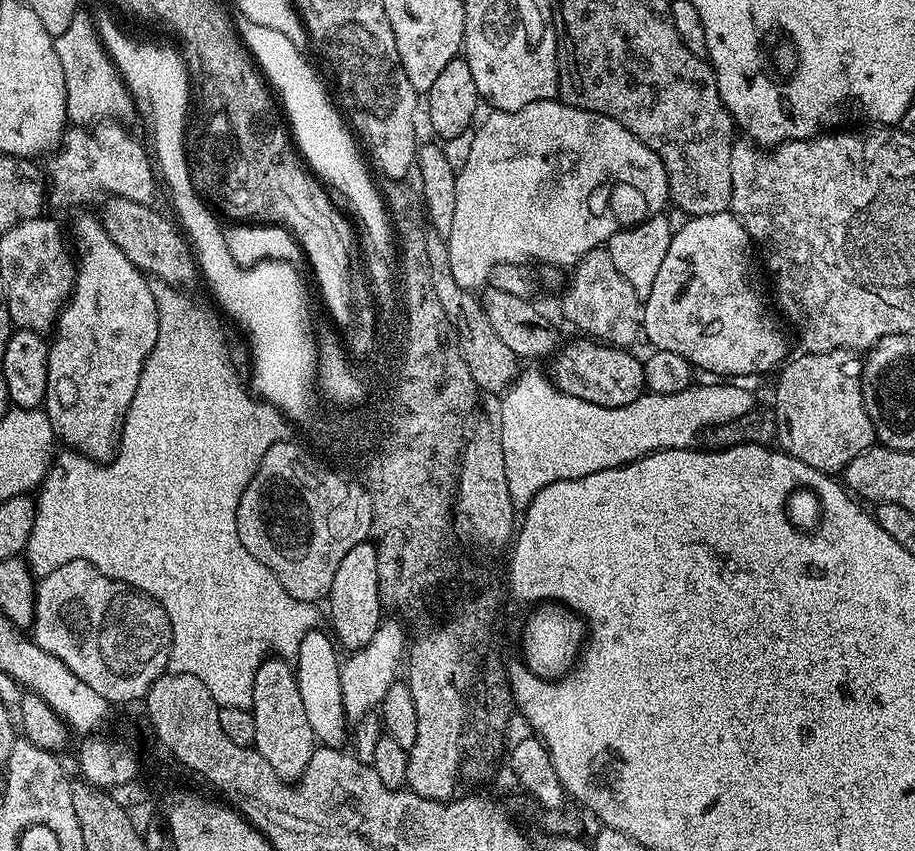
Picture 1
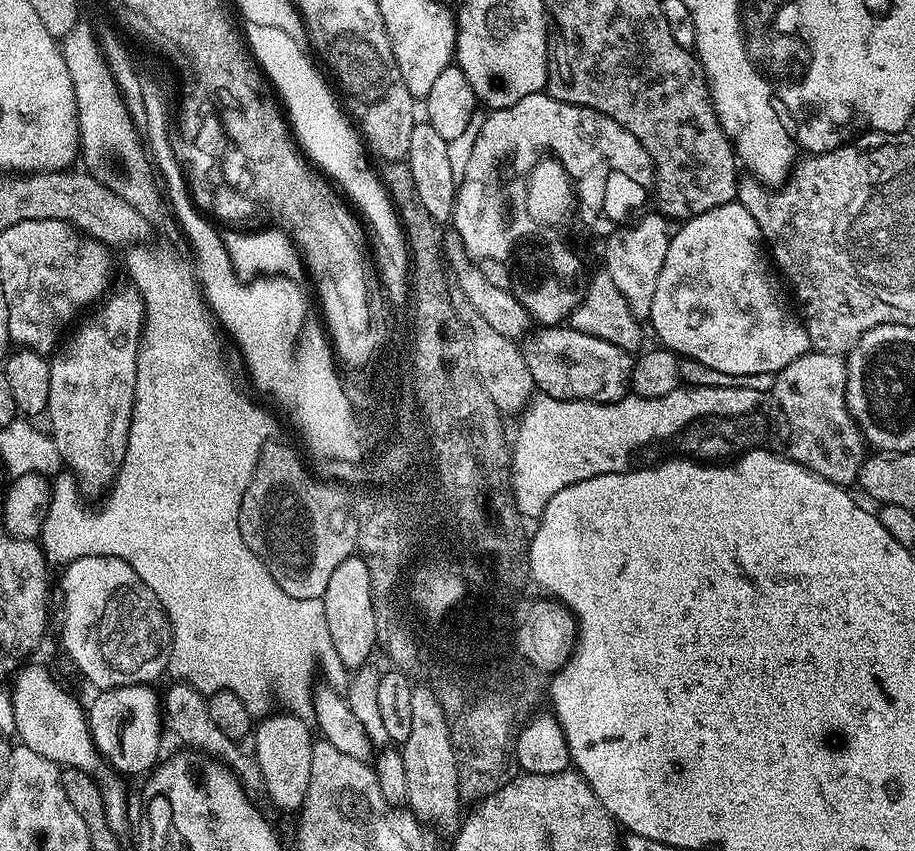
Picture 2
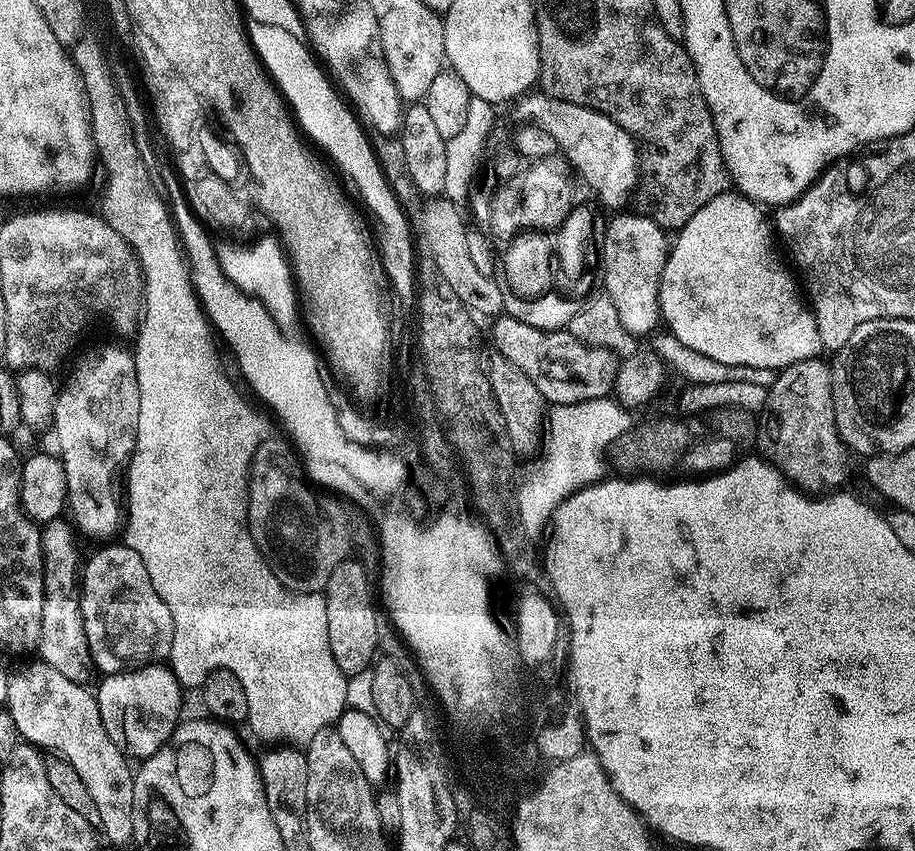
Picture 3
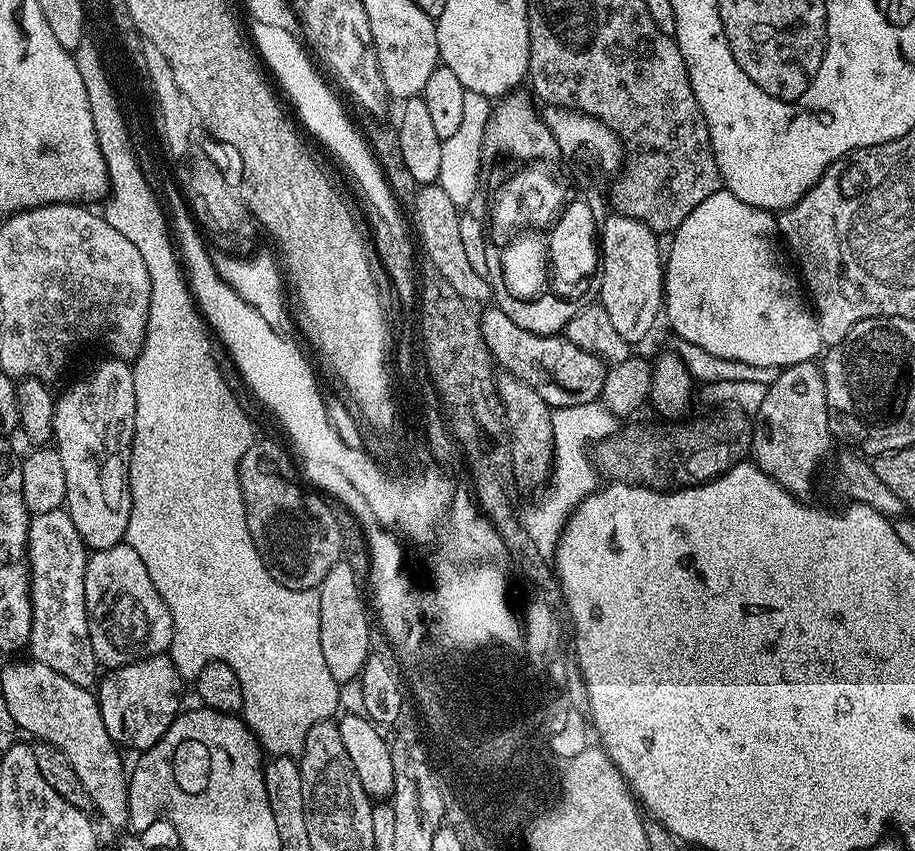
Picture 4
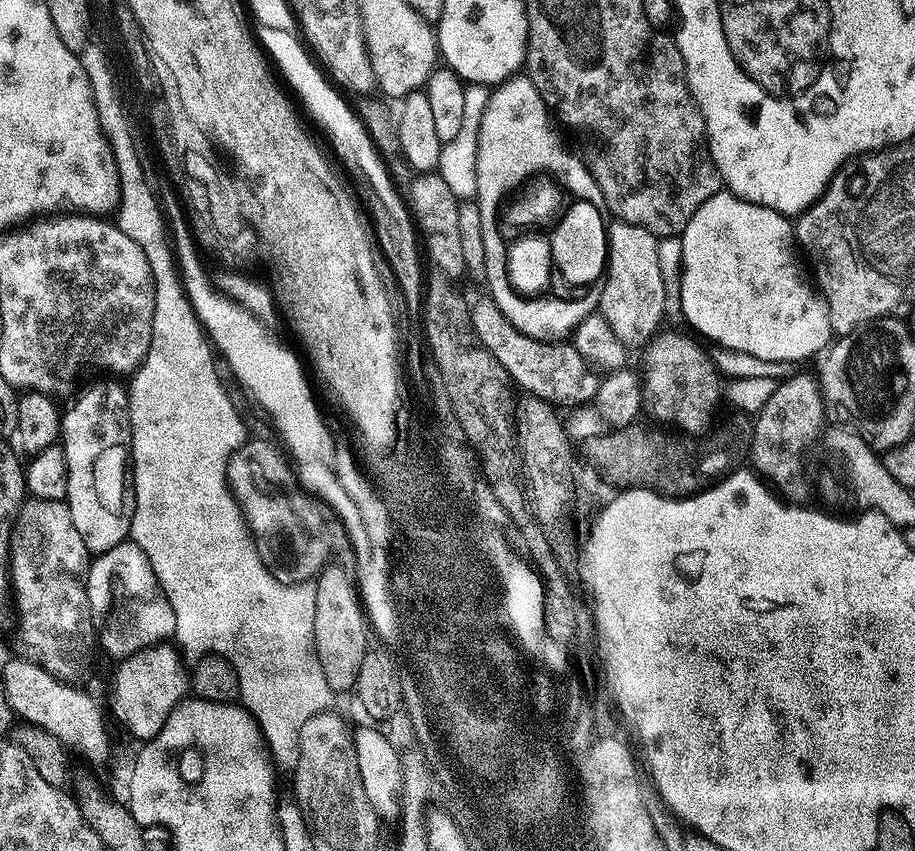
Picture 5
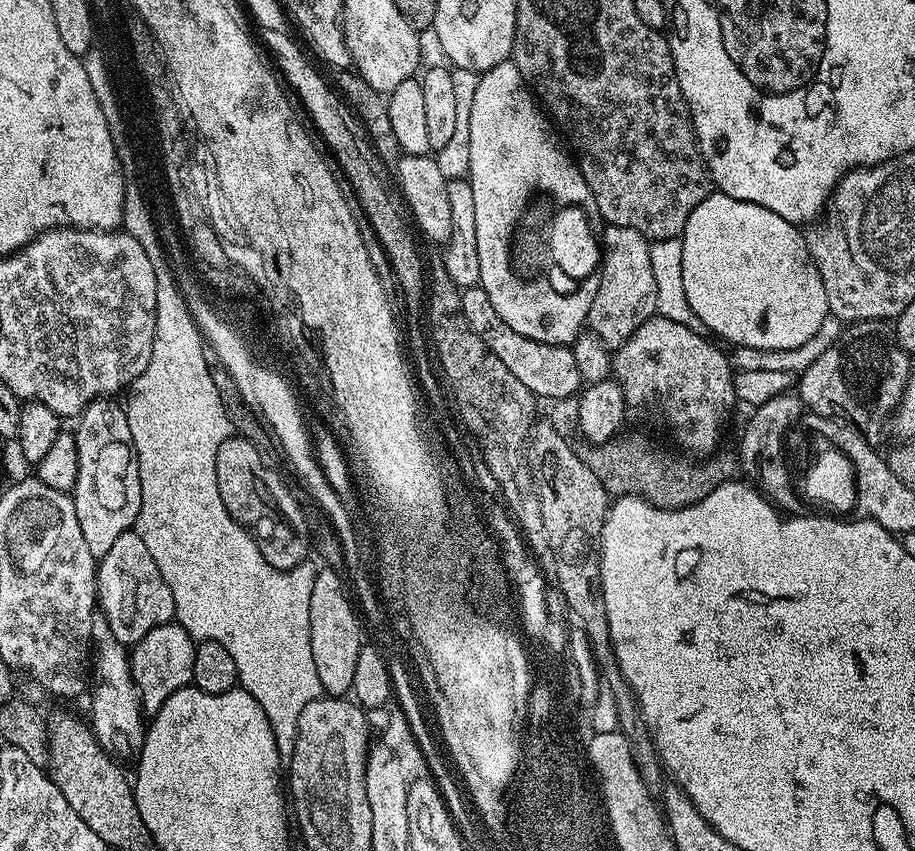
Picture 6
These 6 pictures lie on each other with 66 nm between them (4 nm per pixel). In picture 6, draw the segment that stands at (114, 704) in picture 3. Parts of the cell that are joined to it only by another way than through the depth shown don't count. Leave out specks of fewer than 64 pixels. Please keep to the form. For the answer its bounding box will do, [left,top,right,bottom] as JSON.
[131,622,196,715]

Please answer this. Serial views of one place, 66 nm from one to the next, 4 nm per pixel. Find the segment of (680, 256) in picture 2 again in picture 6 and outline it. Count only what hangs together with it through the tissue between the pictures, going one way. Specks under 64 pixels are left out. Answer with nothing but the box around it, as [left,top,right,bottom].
[682,190,830,351]

